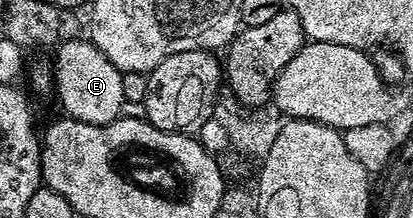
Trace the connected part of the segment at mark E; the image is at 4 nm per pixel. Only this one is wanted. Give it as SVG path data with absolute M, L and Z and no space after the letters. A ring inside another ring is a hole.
M89 39L64 41L57 46L52 68L52 83L58 87L61 112L74 121L107 125L122 116L124 97L122 73Z

